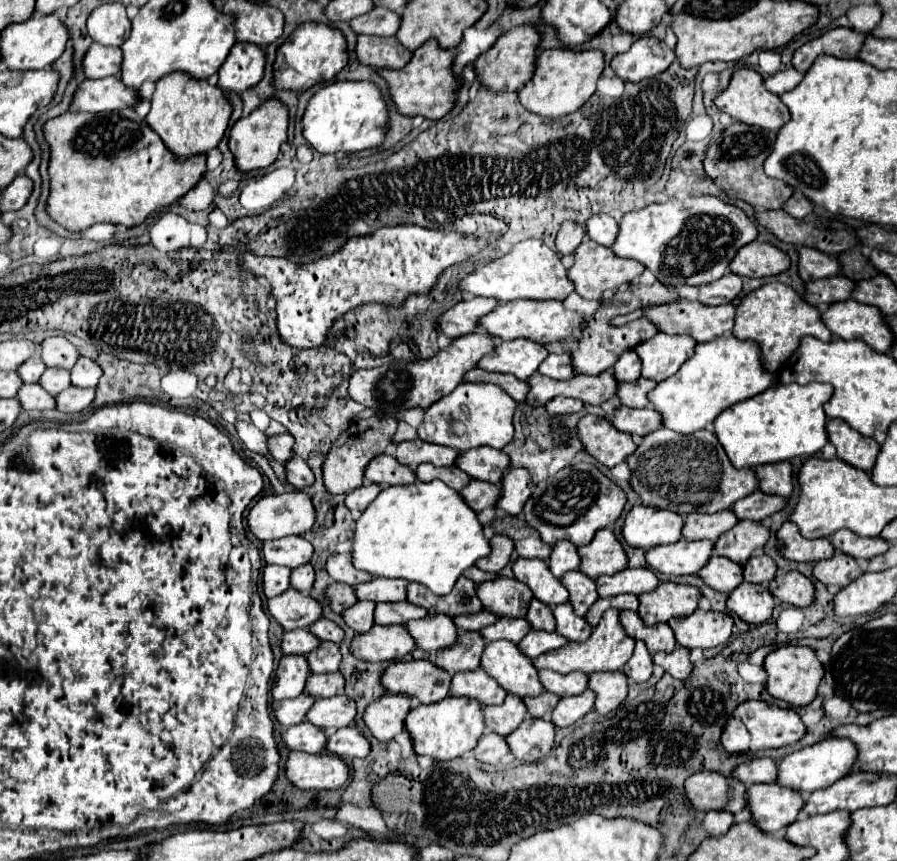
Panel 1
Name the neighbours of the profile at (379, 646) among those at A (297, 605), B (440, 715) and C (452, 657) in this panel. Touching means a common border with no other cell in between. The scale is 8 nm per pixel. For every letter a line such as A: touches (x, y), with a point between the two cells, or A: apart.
A: apart
B: apart
C: apart

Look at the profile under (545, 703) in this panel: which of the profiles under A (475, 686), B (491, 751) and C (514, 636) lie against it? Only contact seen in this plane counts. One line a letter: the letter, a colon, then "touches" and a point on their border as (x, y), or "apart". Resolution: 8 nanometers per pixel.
A: apart
B: apart
C: apart

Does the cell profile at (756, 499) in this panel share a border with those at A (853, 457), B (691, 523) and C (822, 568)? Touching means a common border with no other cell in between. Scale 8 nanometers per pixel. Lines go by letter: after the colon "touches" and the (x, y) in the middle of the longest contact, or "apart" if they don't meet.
A: apart
B: touches (734, 515)
C: apart

